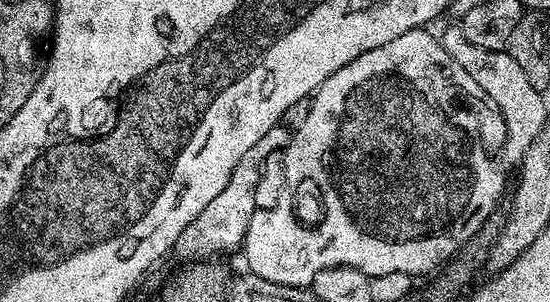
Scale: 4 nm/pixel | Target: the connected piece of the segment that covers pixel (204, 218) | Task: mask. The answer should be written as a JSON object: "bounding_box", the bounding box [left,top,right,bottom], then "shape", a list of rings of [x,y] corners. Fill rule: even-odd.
{"bounding_box":[174,134,273,260],"shape":[[[272,134],[262,136],[262,140],[258,140],[258,144],[254,144],[254,148],[250,148],[250,152],[242,156],[242,160],[238,160],[226,188],[222,188],[222,192],[218,192],[218,196],[214,196],[214,200],[210,200],[210,204],[206,204],[202,212],[198,212],[186,232],[178,236],[174,250],[177,255],[181,254],[181,259],[212,260],[217,256],[224,256],[220,254],[228,254],[231,250],[239,251],[243,247],[248,225],[258,209],[256,189],[260,186],[260,161],[267,156],[273,140]]]}

